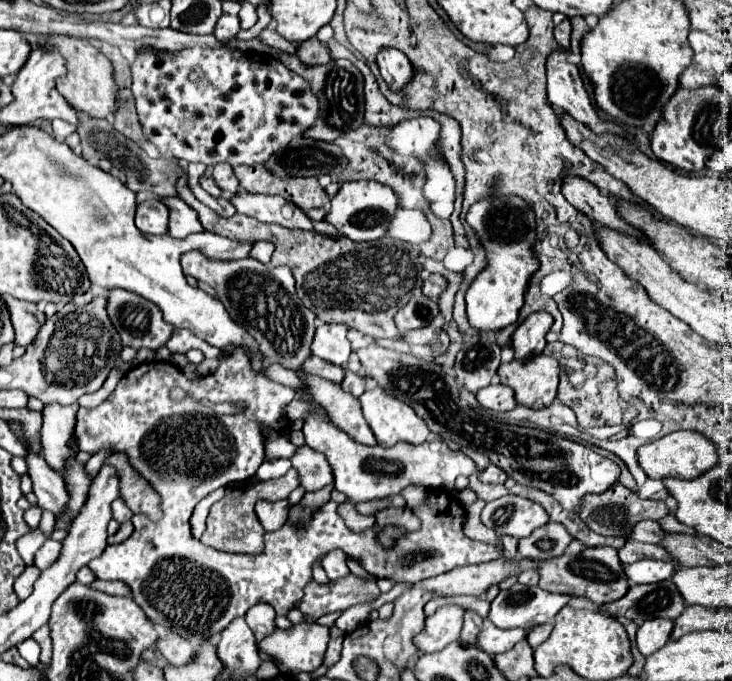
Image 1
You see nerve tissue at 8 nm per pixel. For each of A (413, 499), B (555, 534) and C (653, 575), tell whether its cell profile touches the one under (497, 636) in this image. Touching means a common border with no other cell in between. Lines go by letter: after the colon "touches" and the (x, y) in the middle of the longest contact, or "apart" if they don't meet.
A: apart
B: apart
C: apart

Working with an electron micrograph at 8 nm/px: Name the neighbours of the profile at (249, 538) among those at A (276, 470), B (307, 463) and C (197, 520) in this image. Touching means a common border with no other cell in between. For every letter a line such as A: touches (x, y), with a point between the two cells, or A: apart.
A: touches (275, 478)
B: touches (297, 475)
C: touches (205, 526)

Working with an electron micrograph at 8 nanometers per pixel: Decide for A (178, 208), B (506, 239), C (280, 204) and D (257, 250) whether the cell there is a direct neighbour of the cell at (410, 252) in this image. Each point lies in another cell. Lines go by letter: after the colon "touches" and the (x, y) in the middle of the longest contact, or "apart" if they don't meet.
A: touches (194, 211)
B: apart
C: touches (275, 224)
D: touches (270, 244)

